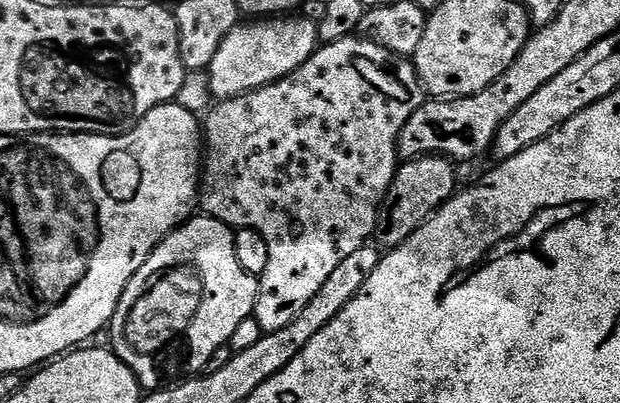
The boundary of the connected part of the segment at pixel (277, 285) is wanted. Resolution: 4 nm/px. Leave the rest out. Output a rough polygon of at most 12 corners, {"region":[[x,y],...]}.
{"region":[[365,36],[204,114],[200,210],[284,328],[373,231],[424,101]]}

